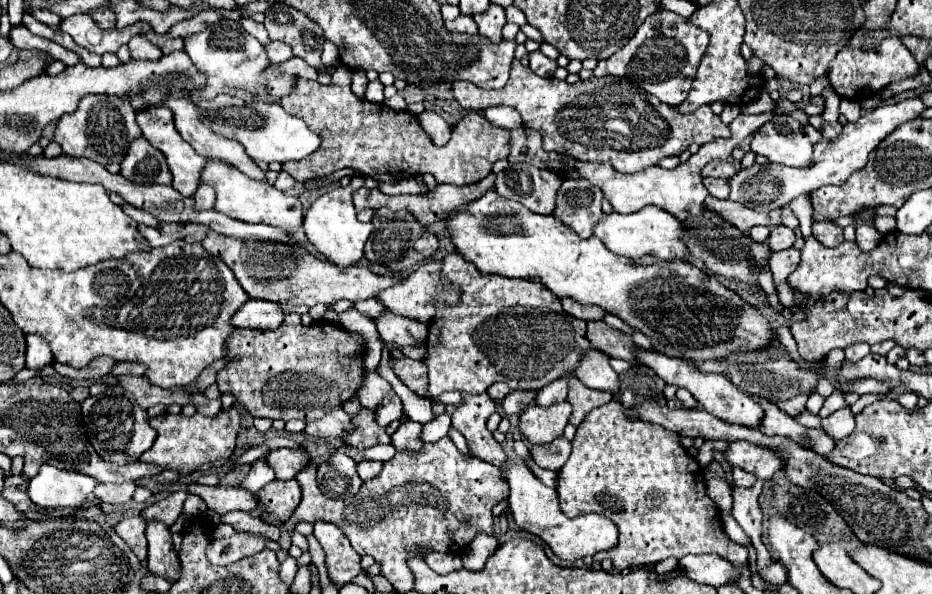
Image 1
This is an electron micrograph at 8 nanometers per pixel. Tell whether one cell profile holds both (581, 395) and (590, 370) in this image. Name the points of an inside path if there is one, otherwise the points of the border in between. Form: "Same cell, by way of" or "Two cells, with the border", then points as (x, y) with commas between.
Two cells, with the border (573, 372), (576, 378), (581, 380), (582, 384), (585, 384), (588, 388), (608, 391), (615, 397)

